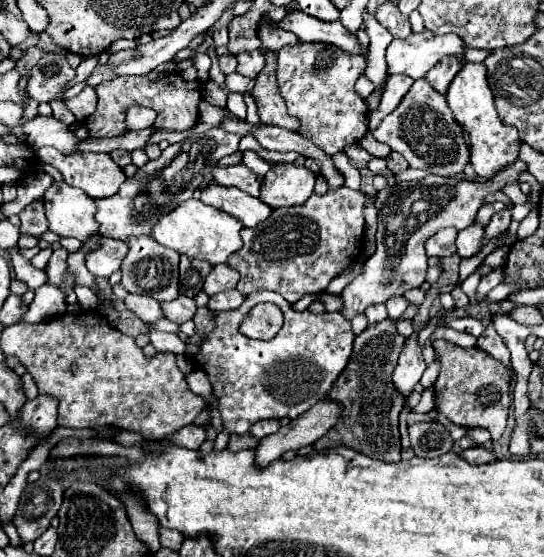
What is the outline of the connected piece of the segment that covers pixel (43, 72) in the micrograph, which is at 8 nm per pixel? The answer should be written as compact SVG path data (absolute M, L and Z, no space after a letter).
M45 53L41 61L31 69L27 93L35 101L63 99L65 87L75 79L75 69L67 63L65 55Z

